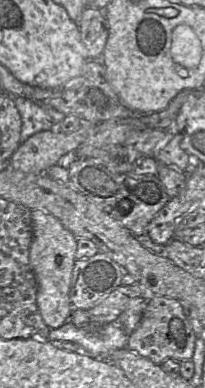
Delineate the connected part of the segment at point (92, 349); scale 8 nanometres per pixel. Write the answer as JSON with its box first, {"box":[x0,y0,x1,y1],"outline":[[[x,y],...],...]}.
{"box":[48,320,128,359],"outline":[[[67,320],[62,326],[50,329],[48,339],[76,343],[95,359],[106,359],[114,351],[127,348],[128,344],[128,335],[117,322],[79,328]]]}

